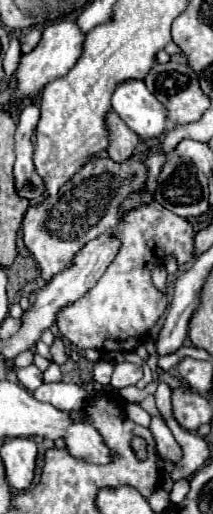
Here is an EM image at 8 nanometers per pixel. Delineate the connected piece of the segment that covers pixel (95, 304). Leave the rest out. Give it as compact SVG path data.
M147 152L133 154L123 162L115 162L107 156L93 156L61 186L57 196L51 196L37 206L29 206L25 212L21 226L23 242L37 260L45 282L57 276L57 272L67 270L77 252L93 238L107 234L121 242L119 254L91 292L59 310L59 332L73 342L77 350L93 346L106 352L134 351L143 342L145 332L155 326L167 308L167 294L155 288L151 272L157 266L163 266L167 256L173 256L179 266L191 260L195 232L187 218L173 214L157 200L127 212L121 210L131 194L147 190L149 170L145 156Z

